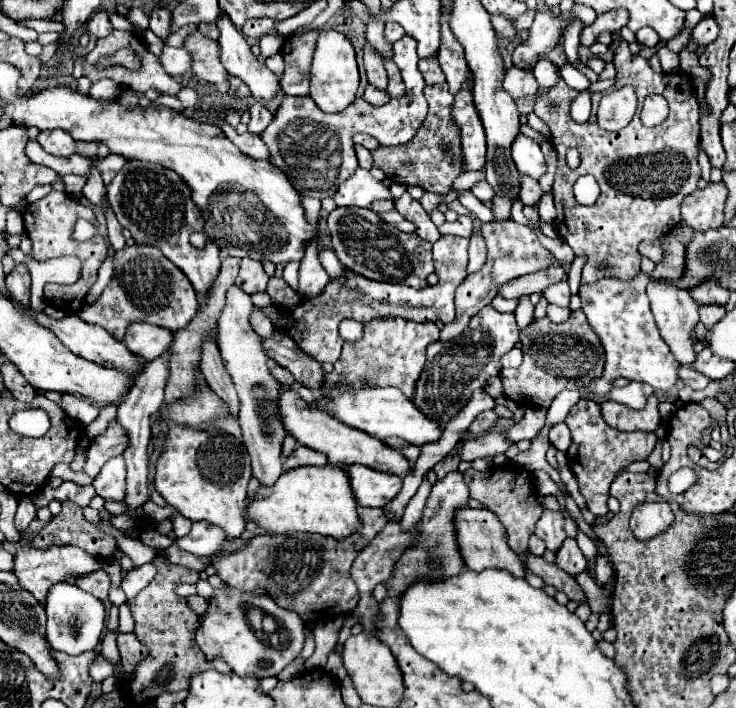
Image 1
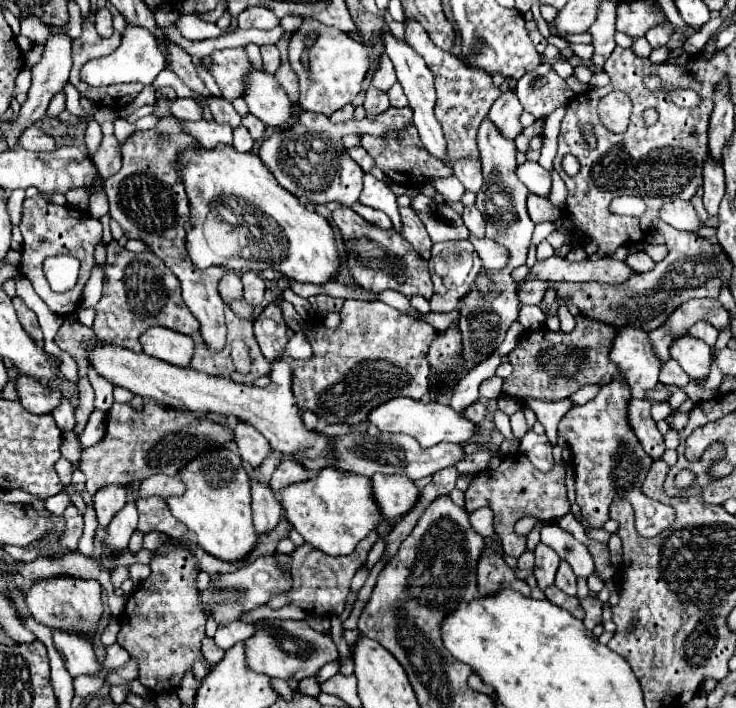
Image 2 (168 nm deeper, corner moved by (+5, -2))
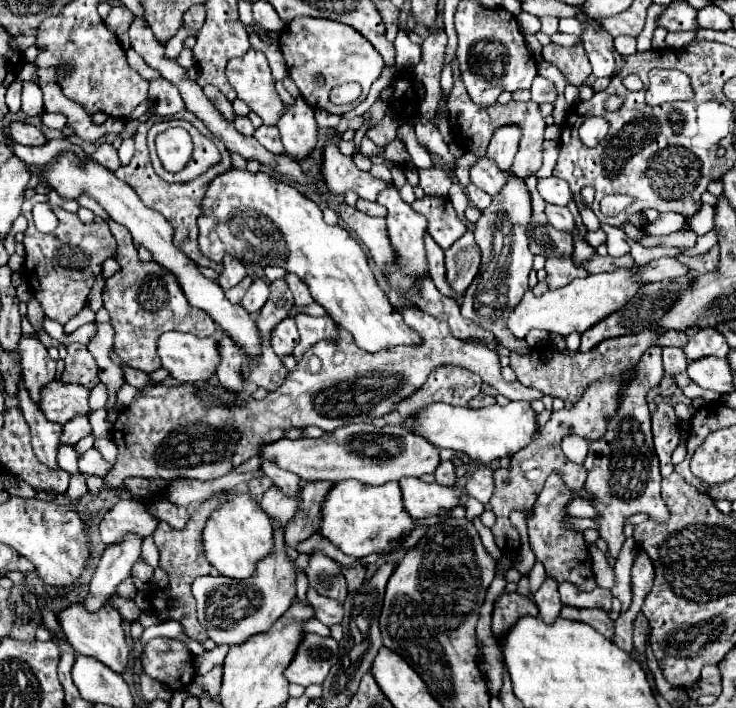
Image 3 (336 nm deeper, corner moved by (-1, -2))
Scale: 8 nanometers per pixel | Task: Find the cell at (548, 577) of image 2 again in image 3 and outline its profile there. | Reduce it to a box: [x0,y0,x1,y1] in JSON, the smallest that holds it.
[534,577,562,623]

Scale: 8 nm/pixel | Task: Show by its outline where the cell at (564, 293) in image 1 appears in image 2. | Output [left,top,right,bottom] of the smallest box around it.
[558,305,574,331]

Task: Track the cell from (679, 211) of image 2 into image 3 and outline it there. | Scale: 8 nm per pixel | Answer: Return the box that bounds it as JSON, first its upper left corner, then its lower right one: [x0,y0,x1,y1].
[642,213,684,235]

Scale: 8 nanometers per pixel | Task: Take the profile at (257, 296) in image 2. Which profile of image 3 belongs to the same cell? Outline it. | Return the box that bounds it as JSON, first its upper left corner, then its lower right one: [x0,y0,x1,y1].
[240,277,270,315]

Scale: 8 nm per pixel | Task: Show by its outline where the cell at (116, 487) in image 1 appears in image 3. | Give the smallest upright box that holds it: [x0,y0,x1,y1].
[100,499,158,545]

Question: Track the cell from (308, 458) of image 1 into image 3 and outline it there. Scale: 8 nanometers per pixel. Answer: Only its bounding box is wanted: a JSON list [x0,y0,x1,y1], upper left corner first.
[260,487,298,529]

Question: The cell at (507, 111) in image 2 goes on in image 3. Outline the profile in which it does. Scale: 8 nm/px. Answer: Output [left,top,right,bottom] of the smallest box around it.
[486,125,522,171]

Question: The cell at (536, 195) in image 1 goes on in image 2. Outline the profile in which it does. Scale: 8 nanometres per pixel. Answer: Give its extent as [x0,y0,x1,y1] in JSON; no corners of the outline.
[528,195,560,223]

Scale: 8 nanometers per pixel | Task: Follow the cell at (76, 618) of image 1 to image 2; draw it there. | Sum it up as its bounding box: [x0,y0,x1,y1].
[52,629,100,677]

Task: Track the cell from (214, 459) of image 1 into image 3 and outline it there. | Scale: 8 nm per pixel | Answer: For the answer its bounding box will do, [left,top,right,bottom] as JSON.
[204,491,274,579]

